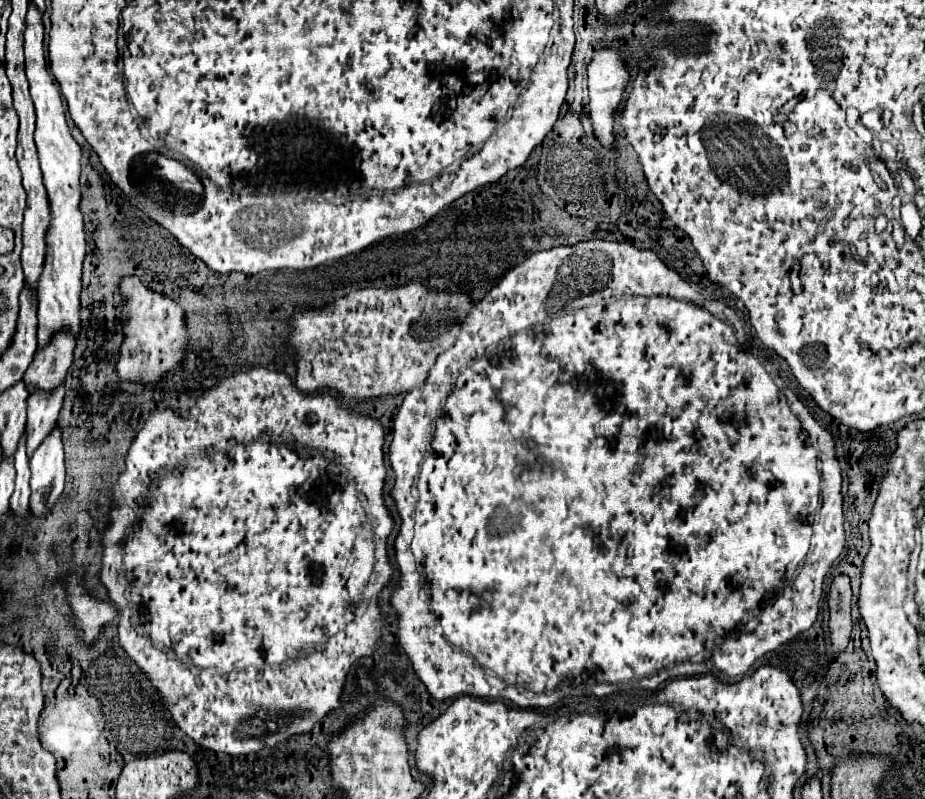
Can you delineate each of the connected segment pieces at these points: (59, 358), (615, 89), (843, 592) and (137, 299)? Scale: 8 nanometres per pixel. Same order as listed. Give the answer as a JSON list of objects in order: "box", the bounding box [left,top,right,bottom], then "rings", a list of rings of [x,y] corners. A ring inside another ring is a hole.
[{"box":[23,333,75,391],"rings":[[[61,333],[53,337],[53,343],[49,347],[37,351],[23,379],[27,391],[53,391],[63,385],[65,375],[73,363],[73,349],[75,339],[69,339],[69,335]]]},{"box":[587,49,629,147],"rings":[[[601,49],[593,55],[593,61],[587,67],[589,73],[589,97],[591,97],[591,121],[597,139],[601,141],[603,147],[613,147],[615,137],[613,137],[613,113],[621,101],[621,95],[627,87],[629,75],[625,69],[625,57],[617,49]]]},{"box":[829,575,851,653],"rings":[[[837,575],[833,579],[831,585],[831,593],[829,593],[829,627],[831,627],[831,641],[833,641],[833,649],[835,653],[845,651],[847,643],[849,643],[849,635],[851,635],[851,585],[849,585],[849,577],[845,575]]]},{"box":[117,277,187,385],"rings":[[[123,277],[119,287],[121,293],[125,295],[123,305],[125,341],[121,345],[121,357],[117,361],[119,379],[157,385],[161,377],[179,367],[179,361],[185,355],[187,345],[185,313],[175,301],[147,289],[137,277]]]}]

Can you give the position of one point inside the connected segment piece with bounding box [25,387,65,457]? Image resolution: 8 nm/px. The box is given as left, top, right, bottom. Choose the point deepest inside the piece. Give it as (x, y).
(42, 410)

